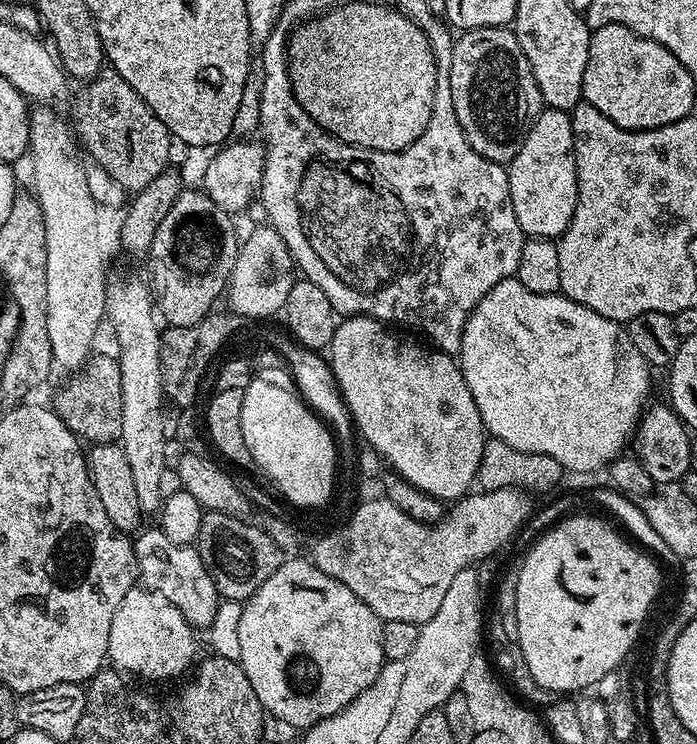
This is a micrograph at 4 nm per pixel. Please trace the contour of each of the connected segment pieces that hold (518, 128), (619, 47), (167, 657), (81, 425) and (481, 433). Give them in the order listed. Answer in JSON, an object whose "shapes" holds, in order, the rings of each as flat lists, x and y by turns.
{"shapes":[[[508,26,469,28,455,37,450,62,450,90,454,98,454,114,458,114,458,122,470,146,474,146,474,150,482,158,505,166,512,163,530,126,534,126,538,114,546,107,538,90,538,82,534,78,534,70,530,70,530,62,518,42,515,31]],[[610,23,592,32,582,98,616,125,632,131,666,125,672,82,680,82,680,66,668,48,621,24]],[[137,586,128,591,126,598,122,598,122,606,118,606,114,622,110,622,107,659,117,672,129,677,172,680,193,667,197,659,196,636,197,629,188,624,180,611,166,602,166,598,147,586]],[[93,354,69,376,72,377,56,392,56,415,62,418,62,422,77,438,89,445,119,441,122,430,122,374,119,359,115,355]],[[349,316,341,319,336,325,332,341,326,349,327,359,332,366,332,373,340,387,340,393,348,404,348,413,352,415,355,431,362,437,363,443,374,448,385,465,392,467,391,471,400,479,410,482,418,490,430,494,435,500,441,502,455,502,473,491,477,483,478,466,482,462,482,450,486,439,486,429,482,418,478,414,478,406,474,406,474,394,470,394,470,386,466,386,466,378,462,378,459,363,449,353,433,350,431,347,423,348,420,344,411,344,400,336,391,332,389,325,383,320,375,320,373,316]]]}

